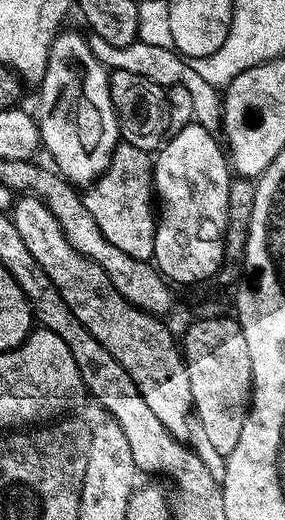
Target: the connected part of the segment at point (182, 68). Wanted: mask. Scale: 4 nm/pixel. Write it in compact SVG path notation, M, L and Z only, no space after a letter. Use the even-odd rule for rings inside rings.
M92 34L88 38L88 43L94 56L98 56L100 63L109 71L134 72L135 75L146 76L146 80L154 80L154 84L165 88L170 86L186 88L186 92L190 92L190 97L194 100L192 116L195 125L205 126L213 132L221 129L224 120L224 103L221 91L217 87L206 84L206 80L202 80L202 77L194 72L189 59L182 54L177 54L175 49L158 48L157 45L149 45L139 40L126 48L118 48L114 44L106 44L106 40L102 40L102 36L97 34Z

